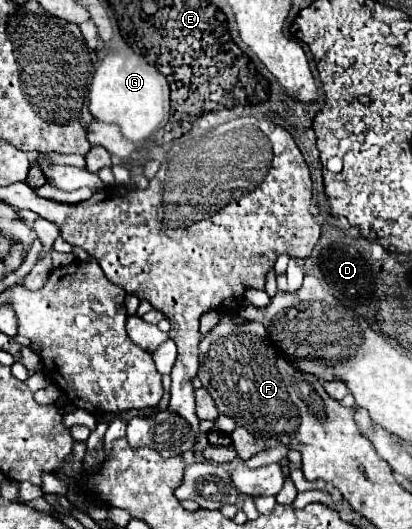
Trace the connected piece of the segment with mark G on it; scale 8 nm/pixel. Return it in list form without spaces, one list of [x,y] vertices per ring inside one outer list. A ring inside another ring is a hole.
[[[107,54],[95,70],[89,88],[89,112],[99,122],[117,124],[127,140],[143,144],[153,136],[153,132],[159,130],[169,114],[169,84],[165,76],[143,58]]]

